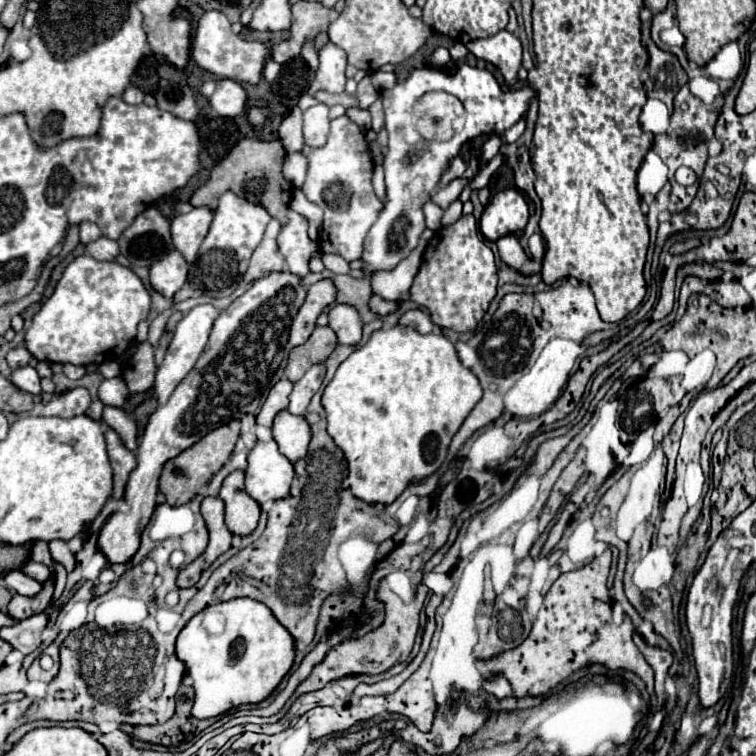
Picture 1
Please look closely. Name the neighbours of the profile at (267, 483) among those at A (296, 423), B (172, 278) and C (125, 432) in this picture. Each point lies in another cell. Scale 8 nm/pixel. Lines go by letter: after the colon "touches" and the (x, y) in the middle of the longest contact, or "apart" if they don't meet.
A: touches (281, 452)
B: apart
C: apart

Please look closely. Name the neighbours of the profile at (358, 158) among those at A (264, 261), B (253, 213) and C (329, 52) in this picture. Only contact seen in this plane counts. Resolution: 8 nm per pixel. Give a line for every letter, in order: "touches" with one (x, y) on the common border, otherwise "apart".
A: apart
B: apart
C: apart

